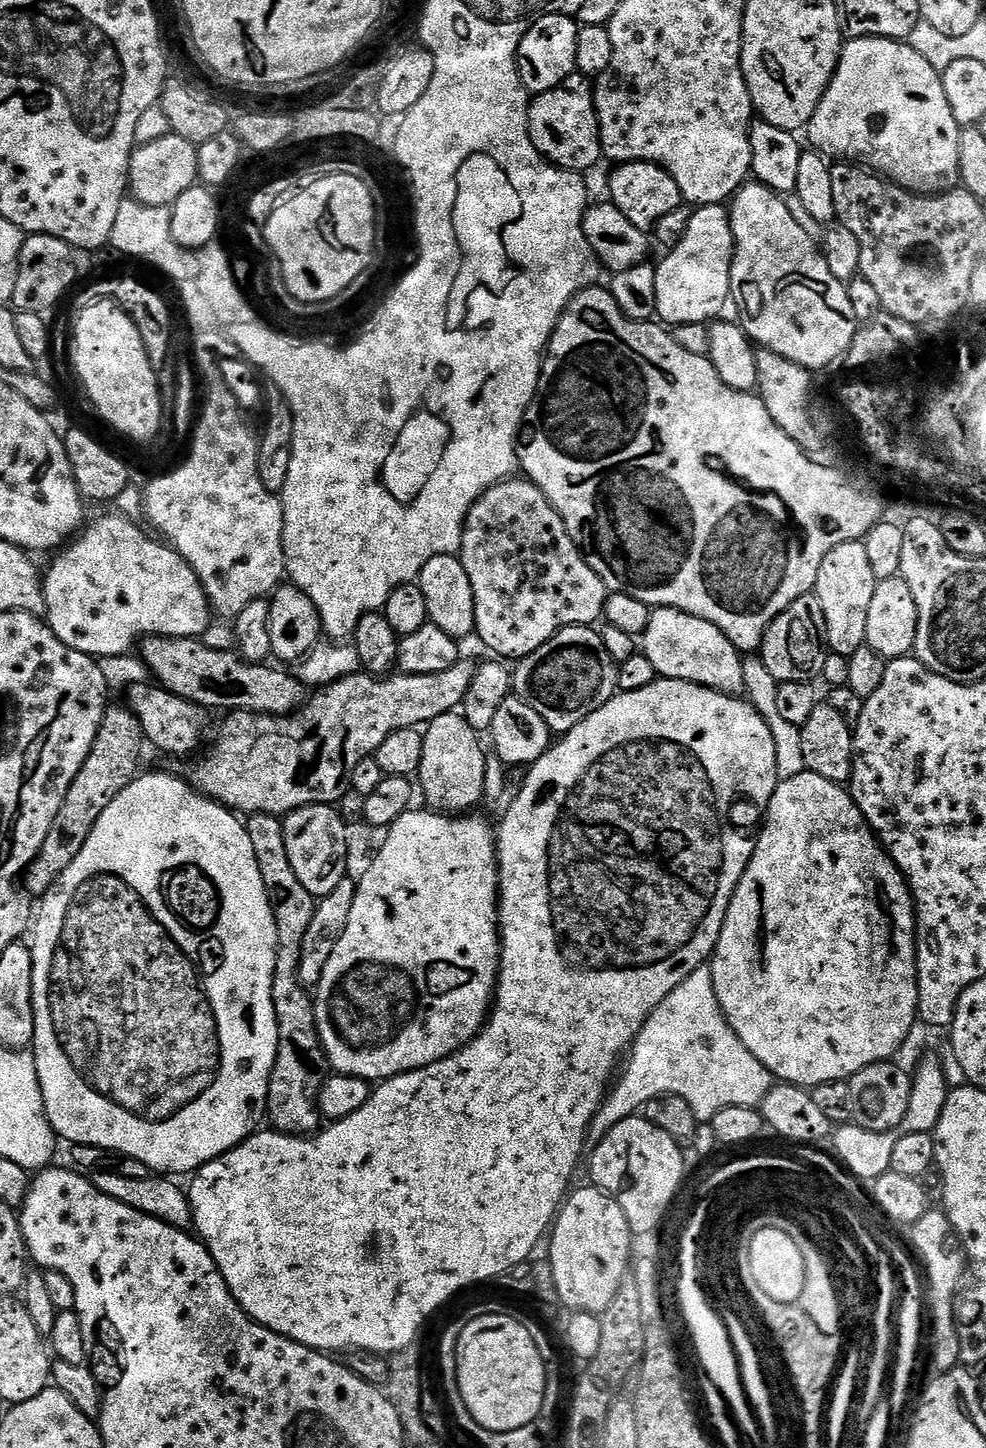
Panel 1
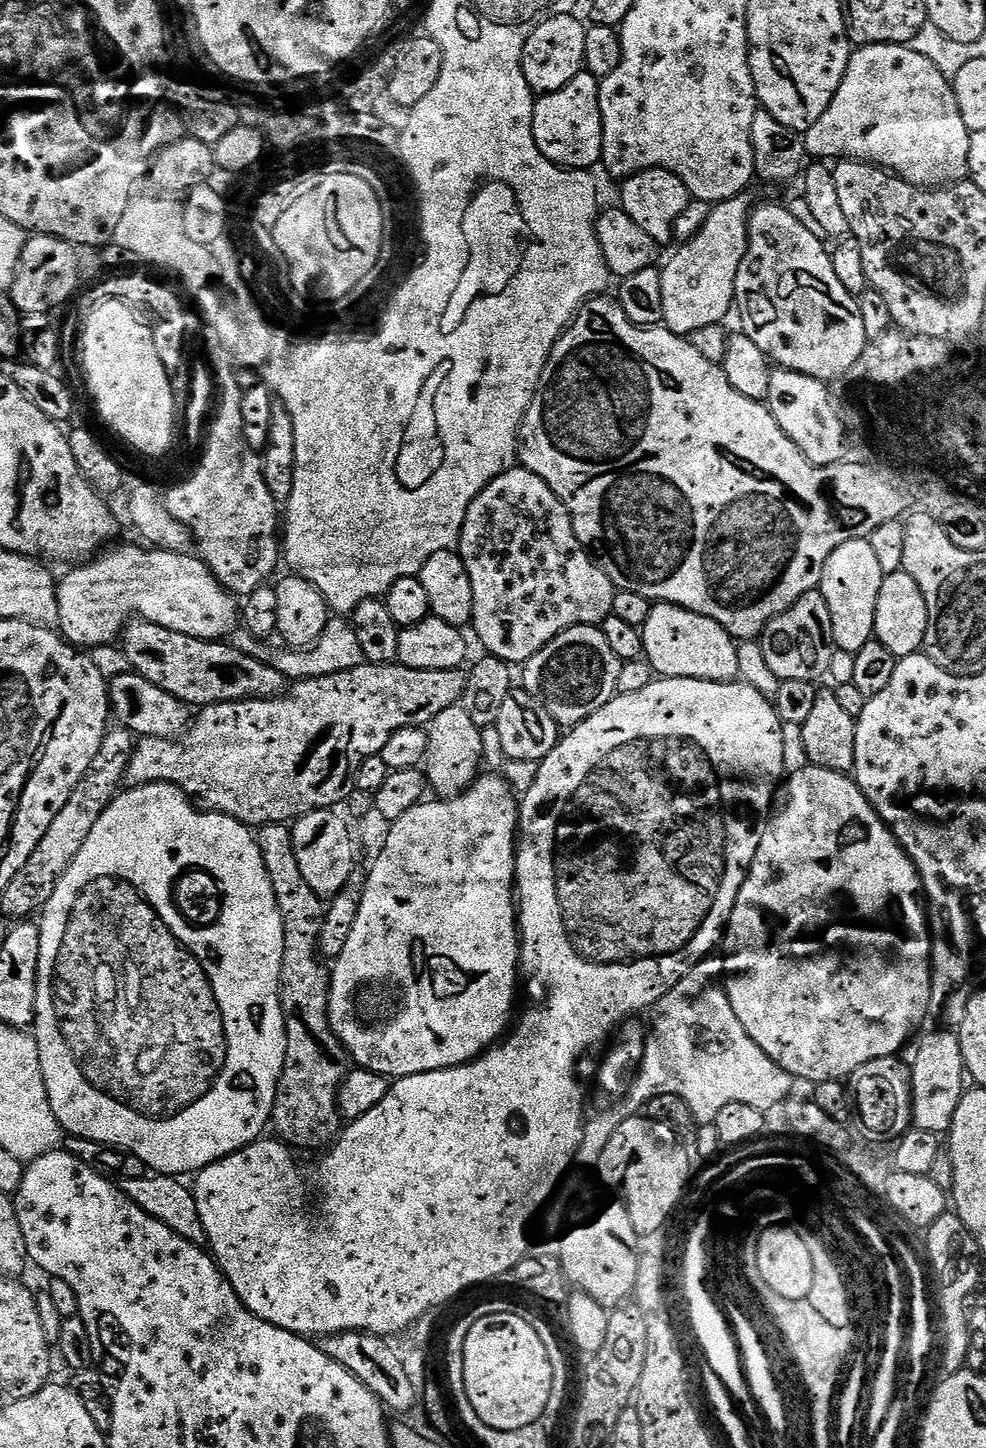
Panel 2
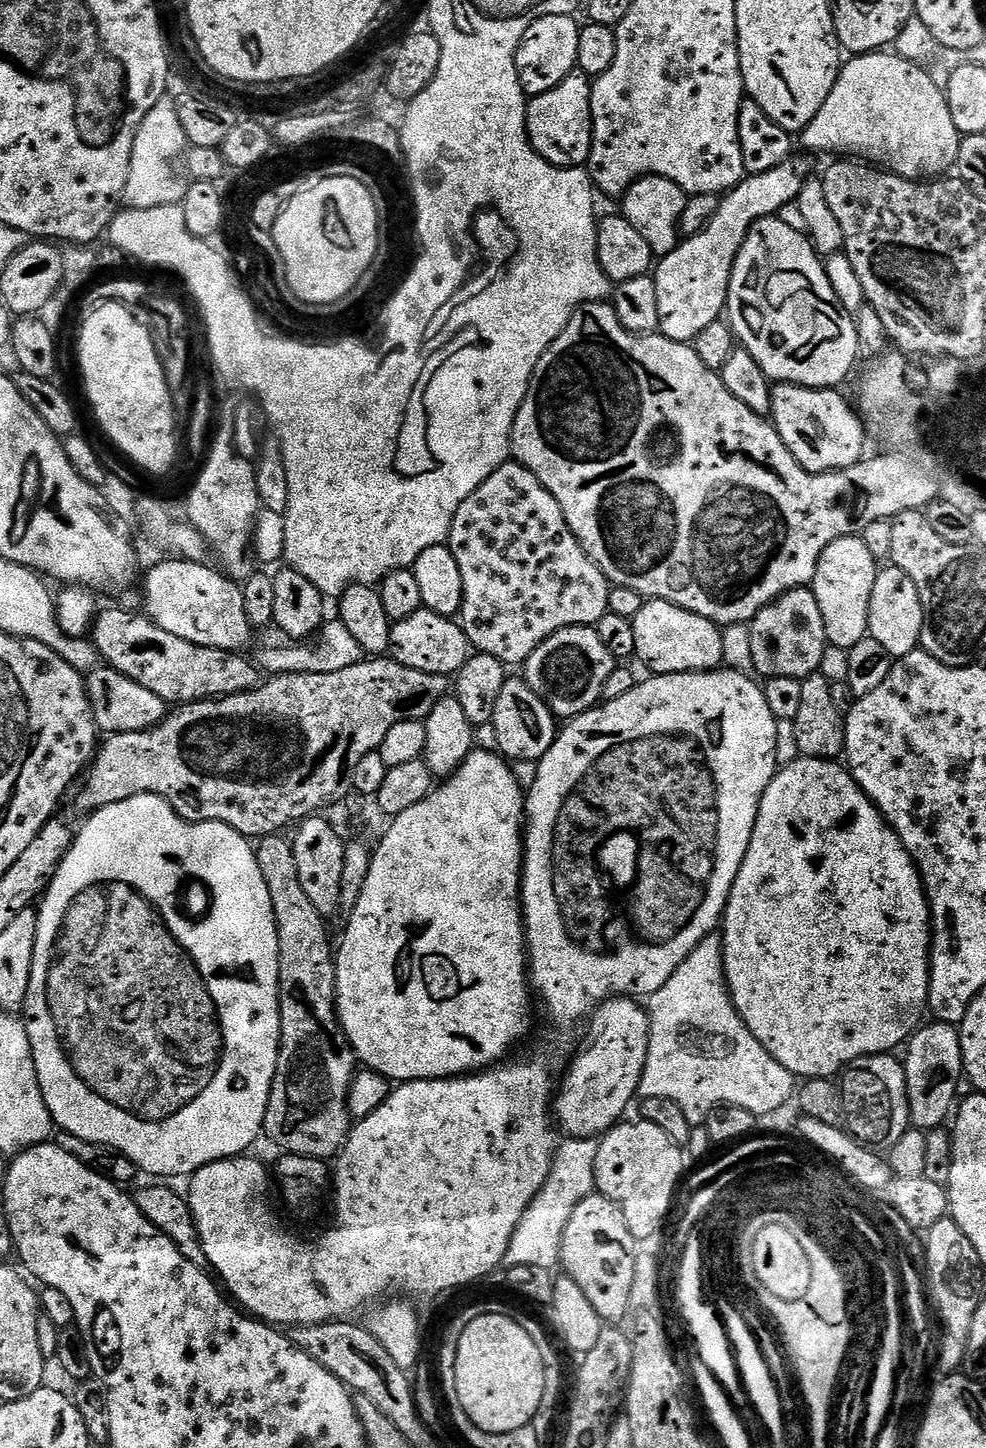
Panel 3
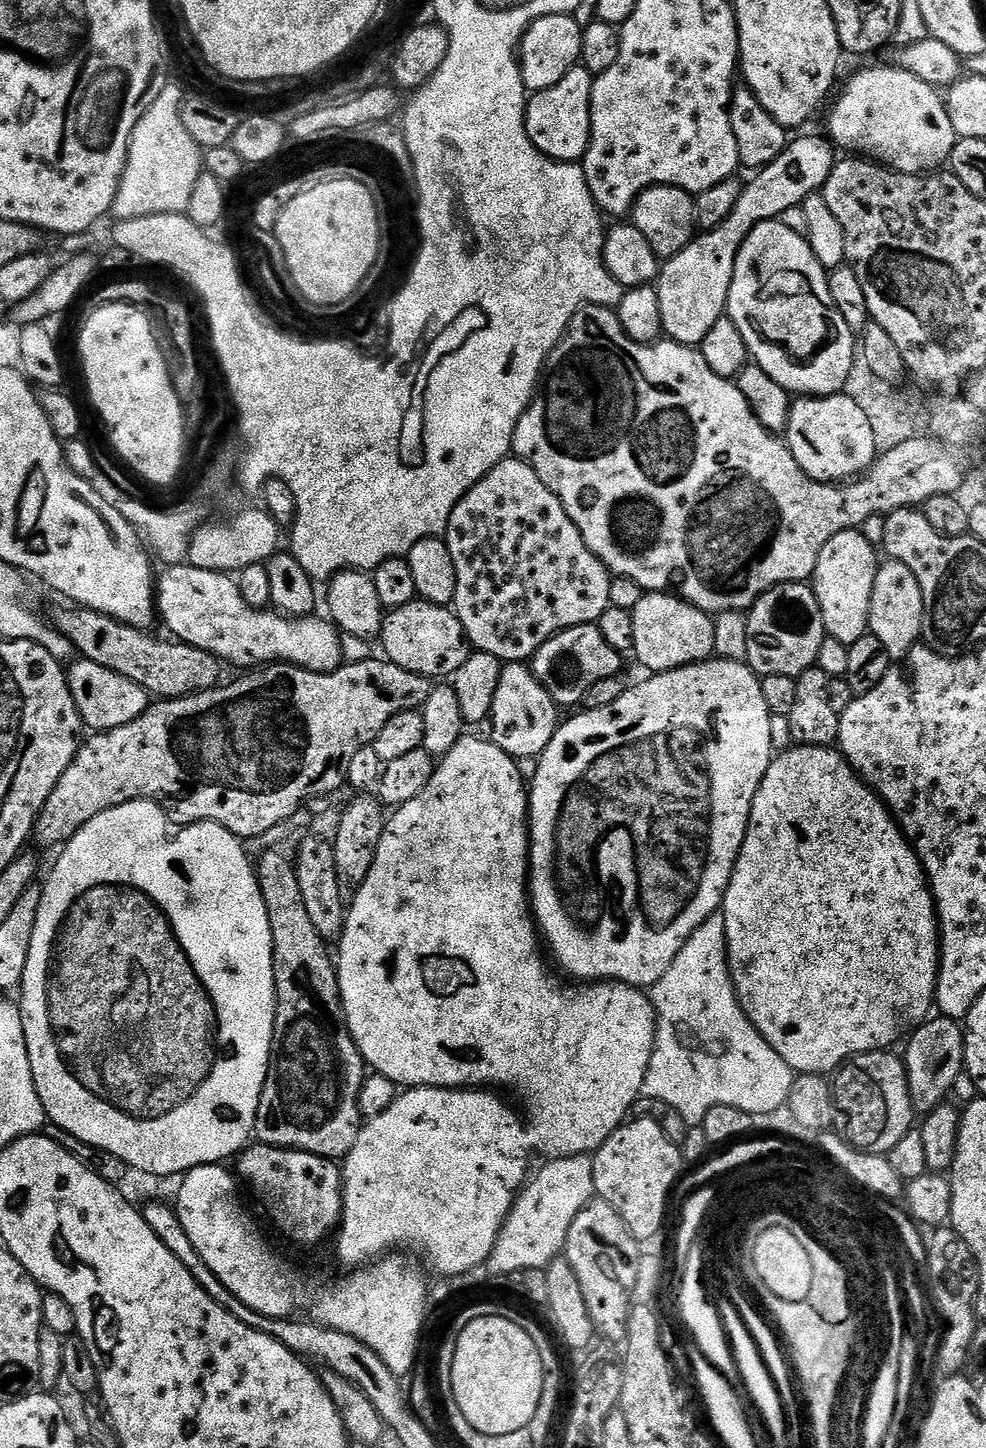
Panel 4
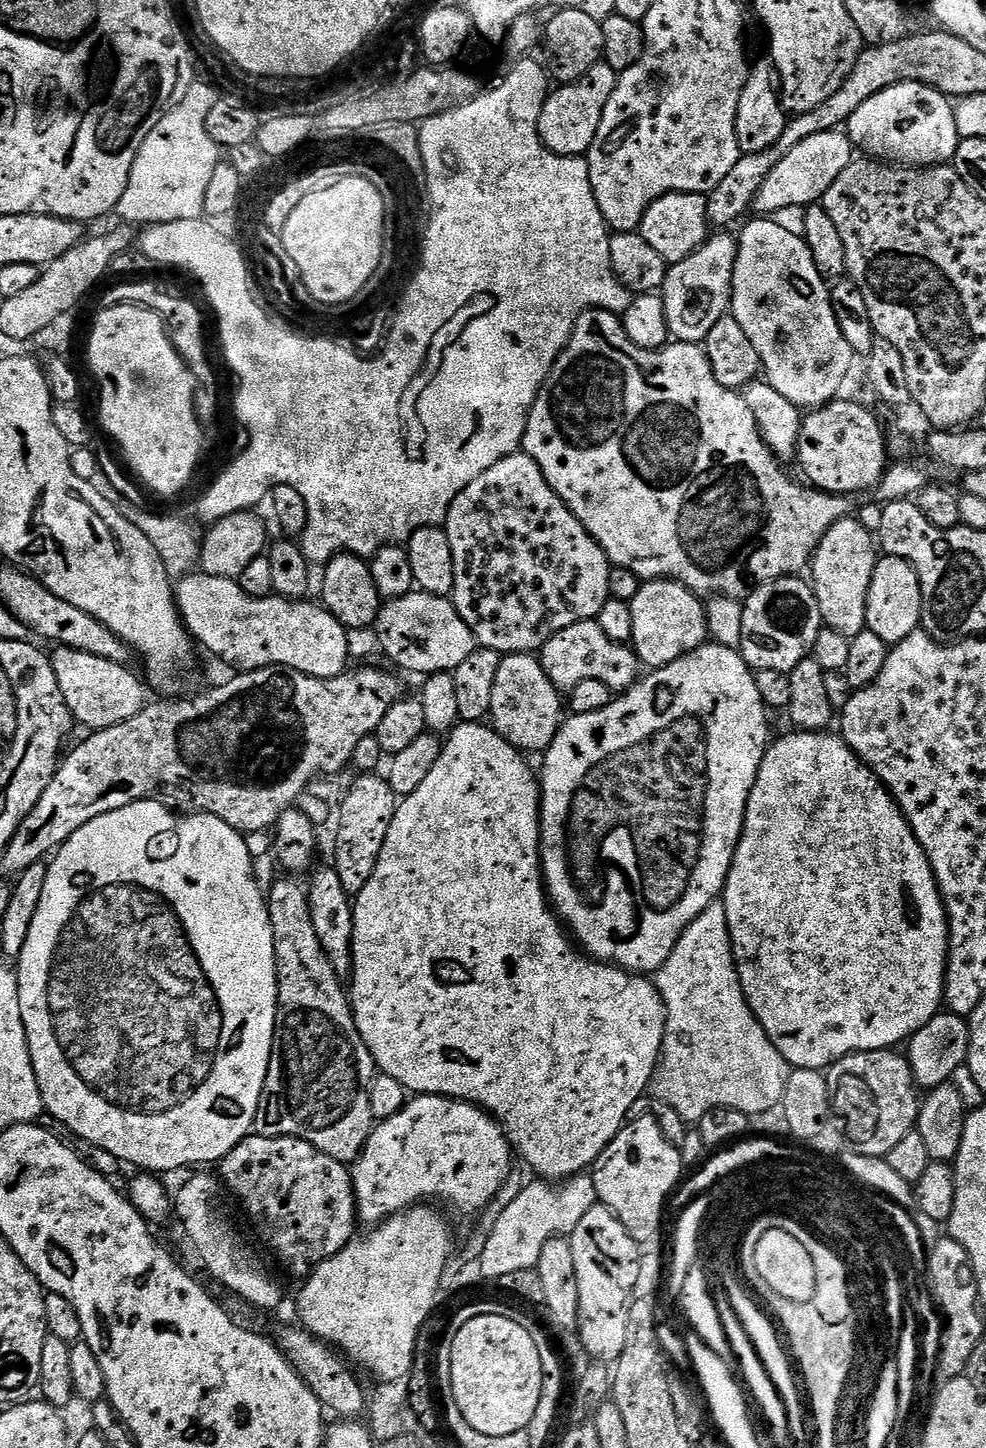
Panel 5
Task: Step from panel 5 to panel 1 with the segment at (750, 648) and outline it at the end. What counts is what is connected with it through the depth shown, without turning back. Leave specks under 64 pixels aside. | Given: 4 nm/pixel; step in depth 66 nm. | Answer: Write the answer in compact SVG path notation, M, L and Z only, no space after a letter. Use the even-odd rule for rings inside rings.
M815 594L798 598L768 627L764 642L758 649L766 670L780 684L815 681L823 674L829 656L828 623L822 614L822 602Z

